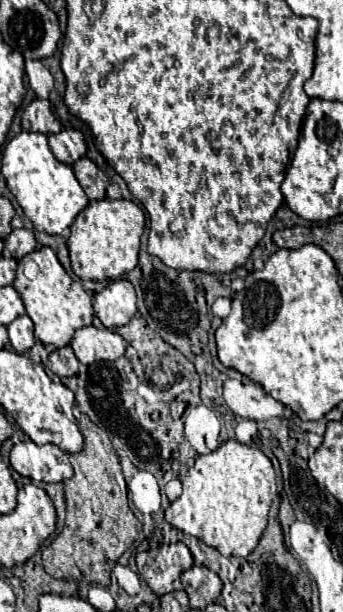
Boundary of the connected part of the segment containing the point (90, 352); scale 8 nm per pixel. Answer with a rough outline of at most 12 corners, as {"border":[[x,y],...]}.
{"border":[[85,326],[71,348],[81,364],[117,360],[125,340],[107,328]]}

